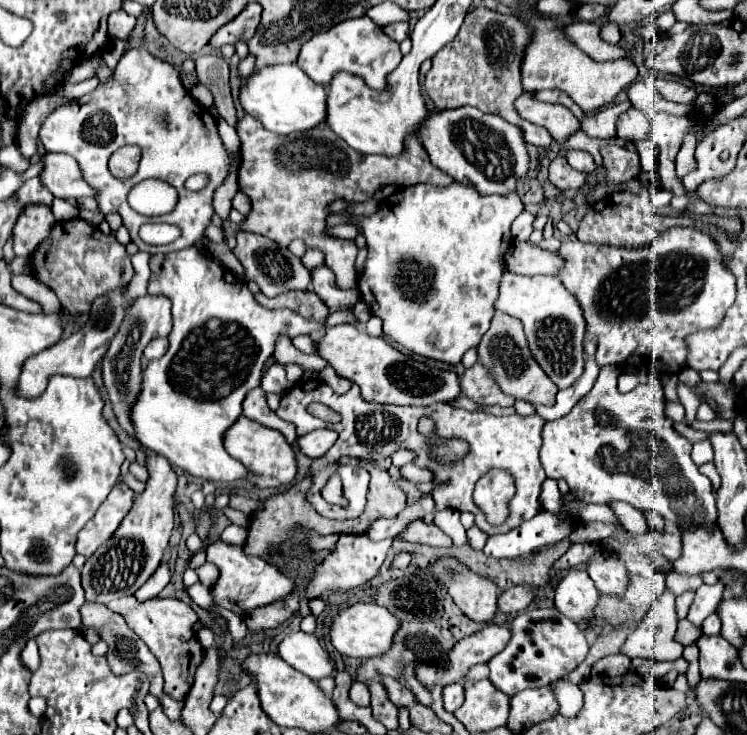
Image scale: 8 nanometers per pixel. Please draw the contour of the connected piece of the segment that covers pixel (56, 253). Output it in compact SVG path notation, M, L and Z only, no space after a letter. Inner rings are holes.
M80 218L58 222L52 228L50 240L46 240L32 256L32 268L34 274L58 294L62 306L74 316L90 312L92 300L96 296L128 284L134 276L130 254L114 238L114 234L104 234Z

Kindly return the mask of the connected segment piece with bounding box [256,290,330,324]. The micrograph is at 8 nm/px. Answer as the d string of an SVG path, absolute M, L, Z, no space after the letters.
M312 290L286 292L286 294L280 294L276 298L268 298L262 292L258 292L256 300L266 308L288 308L288 310L300 314L302 318L314 320L318 324L326 324L326 318L330 314L328 306Z

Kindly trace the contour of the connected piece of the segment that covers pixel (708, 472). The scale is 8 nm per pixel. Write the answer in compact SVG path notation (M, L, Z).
M714 462L702 464L702 466L700 466L700 472L702 472L704 476L708 476L708 478L710 478L710 482L712 482L712 488L714 488L714 490L718 490L718 488L720 488L720 476L718 476L718 472L716 472Z

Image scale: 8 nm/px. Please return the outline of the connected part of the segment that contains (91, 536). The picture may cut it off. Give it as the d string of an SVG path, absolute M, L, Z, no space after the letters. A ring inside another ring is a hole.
M118 482L108 494L108 498L100 504L96 516L88 522L88 526L78 532L76 552L82 556L92 556L100 544L108 542L120 526L122 518L132 508L132 500L134 492L124 482Z

